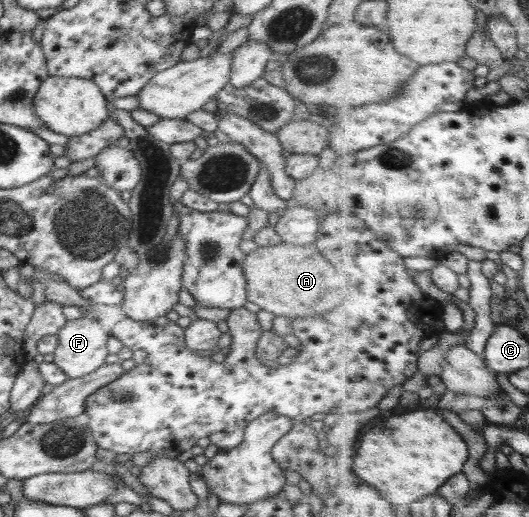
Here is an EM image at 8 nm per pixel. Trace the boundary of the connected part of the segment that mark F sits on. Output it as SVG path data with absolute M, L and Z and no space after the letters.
M82 316L75 320L66 320L62 330L58 332L58 346L54 351L53 363L69 378L80 378L94 370L98 370L108 356L106 341L110 333L105 331L98 320L90 320Z

